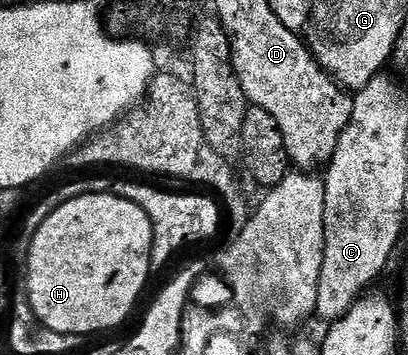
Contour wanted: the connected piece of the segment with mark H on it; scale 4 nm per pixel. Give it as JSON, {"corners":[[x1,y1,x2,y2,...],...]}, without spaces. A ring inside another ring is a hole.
{"corners":[[79,195,70,201,66,201,66,205,54,209,54,213,50,213,50,217,46,217,46,221,42,221,42,225,34,233,32,243,28,247,28,266,26,268,28,278,26,278,26,284,28,286,29,303,33,307,37,321,60,334,82,335,85,337,91,337,95,331,108,331,111,327,118,326,135,309,136,302,139,301,140,294,143,293,144,286,148,283,148,275,153,274,153,241,154,229,150,217,146,217,146,209,142,209,142,205,138,205,134,201,123,199,117,195]]}

